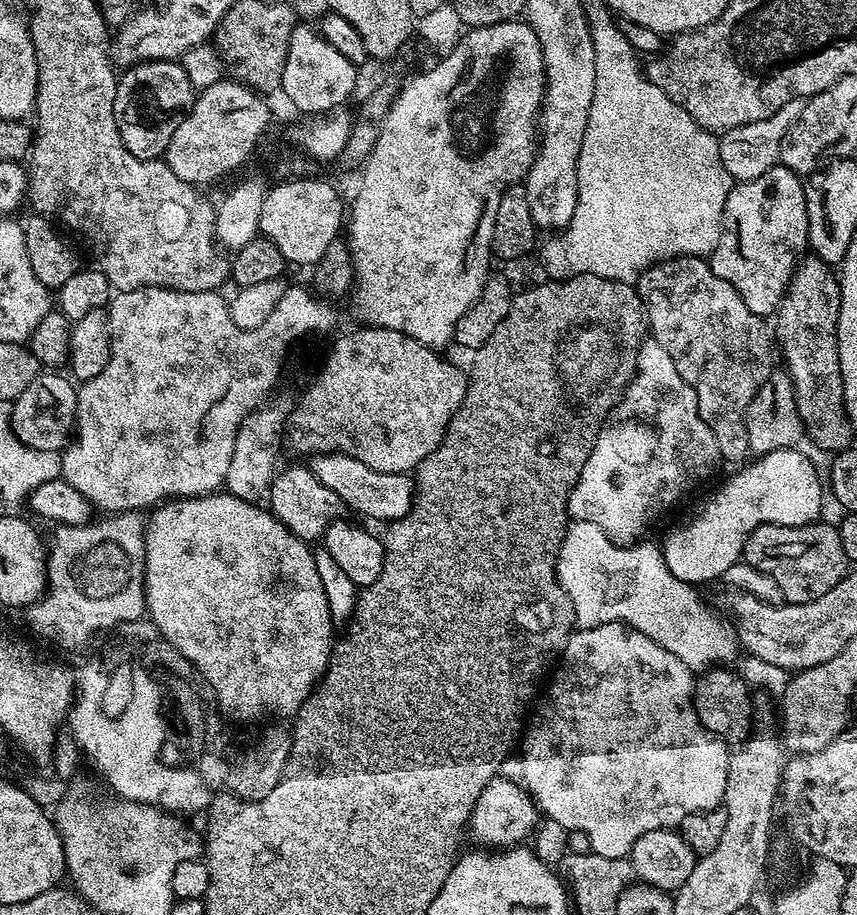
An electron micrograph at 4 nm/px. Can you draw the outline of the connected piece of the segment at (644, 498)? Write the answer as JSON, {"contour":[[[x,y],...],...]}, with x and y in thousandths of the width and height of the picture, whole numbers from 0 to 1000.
{"contour":[[[756,369],[748,375],[746,384],[742,386],[742,408],[732,420],[732,423],[727,425],[723,434],[726,434],[725,437],[716,442],[707,462],[695,473],[695,485],[688,492],[688,501],[684,501],[684,509],[679,509],[677,526],[669,531],[667,537],[663,540],[663,563],[669,569],[693,572],[694,575],[700,576],[709,585],[711,589],[725,597],[732,597],[746,591],[750,587],[747,585],[774,560],[782,558],[816,525],[833,519],[835,510],[841,510],[842,504],[838,492],[838,483],[833,483],[833,474],[828,471],[828,466],[824,466],[824,461],[819,461],[819,452],[814,448],[814,435],[810,431],[810,426],[804,420],[798,419],[796,409],[791,409],[791,404],[786,404],[786,396],[782,391],[782,387],[777,387],[777,383],[772,383],[772,378],[767,372]]]}

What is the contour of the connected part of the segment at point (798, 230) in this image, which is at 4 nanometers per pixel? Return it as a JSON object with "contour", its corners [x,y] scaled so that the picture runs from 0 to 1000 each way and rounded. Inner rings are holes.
{"contour":[[[907,181],[879,197],[855,200],[828,287],[833,299],[852,308],[880,343],[896,348],[910,336],[924,296],[942,271],[940,212],[935,193],[919,184]]]}

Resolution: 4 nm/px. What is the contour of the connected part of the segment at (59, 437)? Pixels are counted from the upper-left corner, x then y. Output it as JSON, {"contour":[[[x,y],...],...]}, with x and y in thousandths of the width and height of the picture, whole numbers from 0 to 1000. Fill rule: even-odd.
{"contour":[[[56,404],[43,411],[13,443],[12,459],[20,479],[41,492],[70,494],[81,484],[89,467],[89,434],[91,424],[78,410]]]}

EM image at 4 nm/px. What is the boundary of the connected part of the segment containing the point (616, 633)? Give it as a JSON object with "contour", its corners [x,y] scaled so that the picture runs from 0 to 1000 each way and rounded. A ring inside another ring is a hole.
{"contour":[[[721,679],[692,686],[678,686],[669,690],[667,696],[660,702],[651,721],[651,729],[643,736],[638,748],[639,753],[636,754],[635,762],[632,762],[632,756],[629,764],[624,766],[618,778],[618,786],[609,800],[611,827],[607,831],[608,846],[606,845],[606,847],[631,889],[638,895],[651,898],[656,904],[662,905],[664,909],[679,908],[684,911],[690,930],[697,931],[704,937],[726,939],[736,932],[740,920],[744,920],[744,916],[749,916],[749,911],[758,911],[758,907],[789,905],[802,891],[807,891],[811,887],[827,887],[844,880],[847,868],[851,814],[832,800],[825,800],[819,793],[812,779],[809,731],[795,723],[786,715],[782,715],[782,710],[768,706],[768,702],[763,702],[754,693],[746,691],[743,686],[737,686],[734,682],[725,682]]]}

